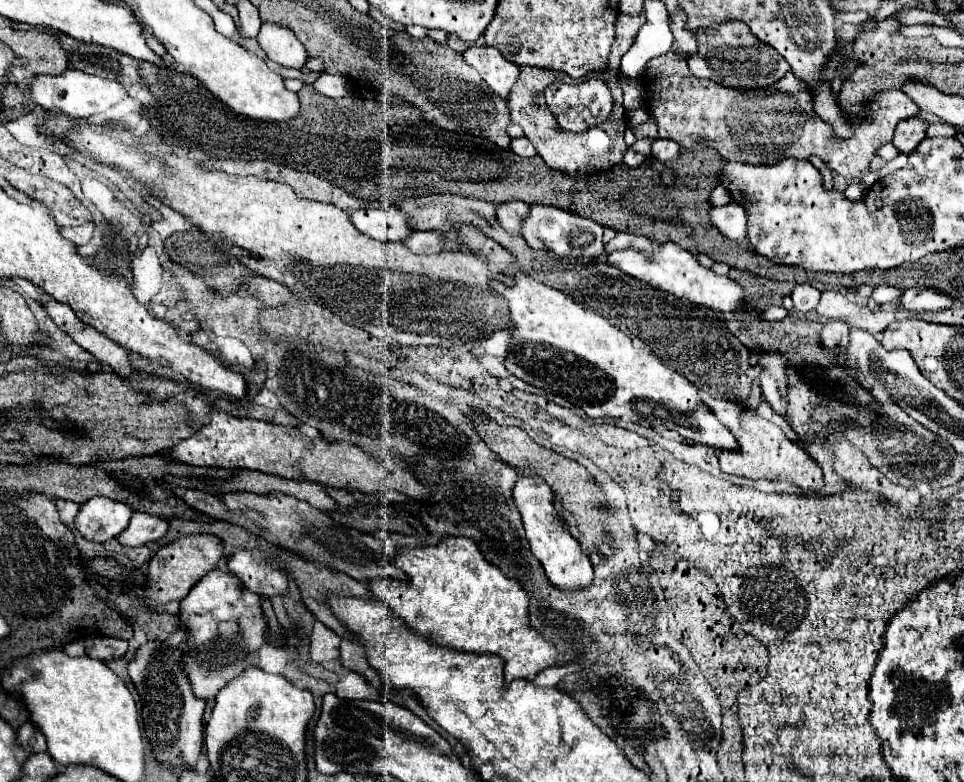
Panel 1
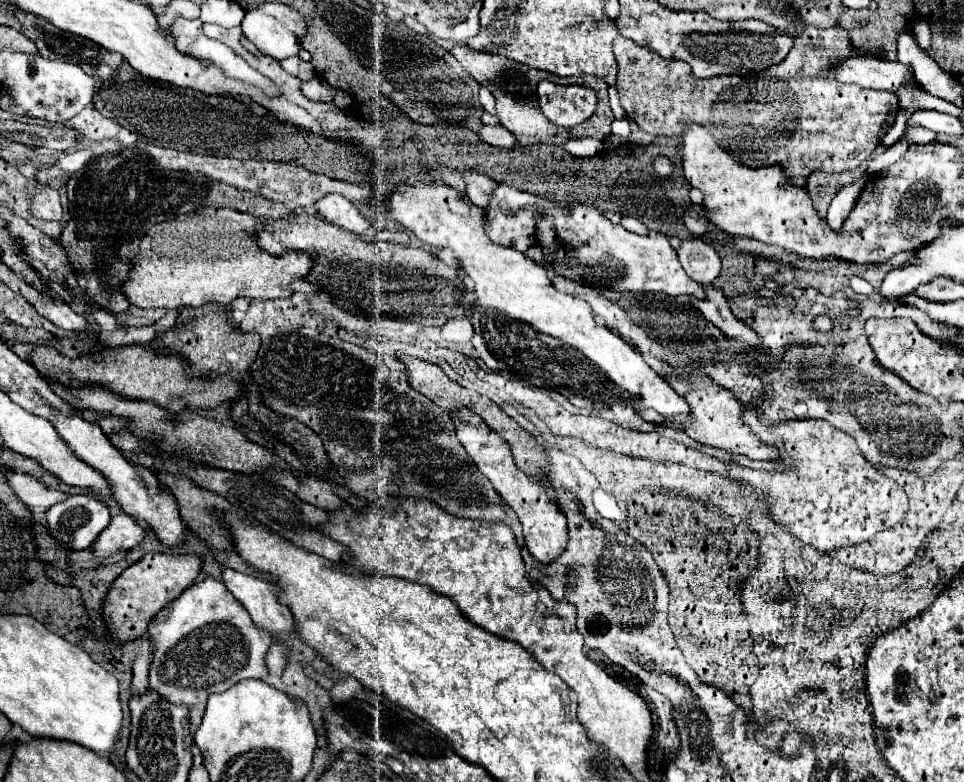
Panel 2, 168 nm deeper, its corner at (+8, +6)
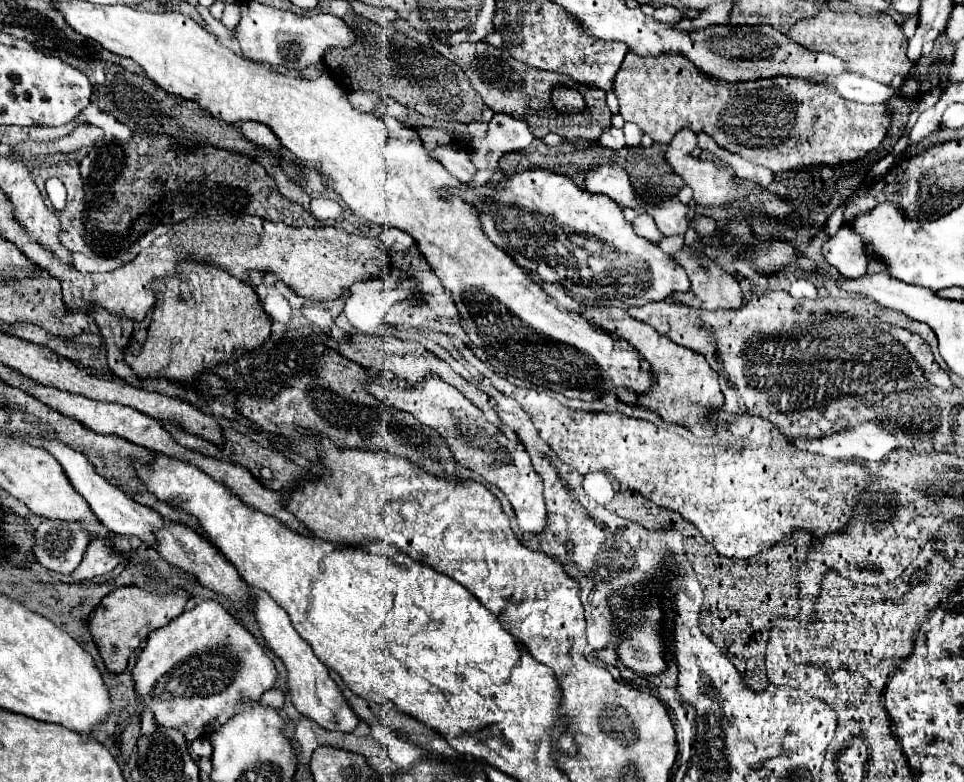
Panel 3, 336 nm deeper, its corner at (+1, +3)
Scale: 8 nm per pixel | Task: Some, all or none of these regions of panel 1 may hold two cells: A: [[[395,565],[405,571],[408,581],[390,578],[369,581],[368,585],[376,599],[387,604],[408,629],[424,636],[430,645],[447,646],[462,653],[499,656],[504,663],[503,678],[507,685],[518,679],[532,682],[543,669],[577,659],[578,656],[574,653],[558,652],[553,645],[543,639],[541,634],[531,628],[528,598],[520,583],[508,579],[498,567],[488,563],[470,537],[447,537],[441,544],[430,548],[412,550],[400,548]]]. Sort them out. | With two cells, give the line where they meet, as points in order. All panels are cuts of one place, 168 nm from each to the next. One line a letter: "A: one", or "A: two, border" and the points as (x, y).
A: one

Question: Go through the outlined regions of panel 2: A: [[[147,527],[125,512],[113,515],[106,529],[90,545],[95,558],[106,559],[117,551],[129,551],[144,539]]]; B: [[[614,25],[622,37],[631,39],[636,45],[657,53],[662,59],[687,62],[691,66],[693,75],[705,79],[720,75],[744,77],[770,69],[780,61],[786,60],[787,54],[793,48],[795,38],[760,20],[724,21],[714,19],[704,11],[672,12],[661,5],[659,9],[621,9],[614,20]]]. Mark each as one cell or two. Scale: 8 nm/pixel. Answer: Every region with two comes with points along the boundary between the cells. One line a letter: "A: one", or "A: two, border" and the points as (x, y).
A: one
B: one

